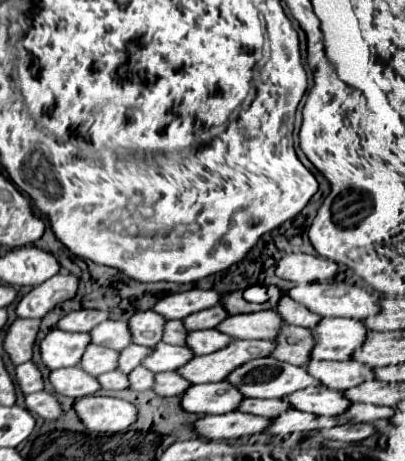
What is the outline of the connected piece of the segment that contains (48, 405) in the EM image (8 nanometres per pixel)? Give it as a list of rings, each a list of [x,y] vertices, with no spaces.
[[[34,392],[26,396],[26,408],[46,420],[54,420],[60,418],[64,414],[62,404],[58,402],[56,394],[52,392]]]

